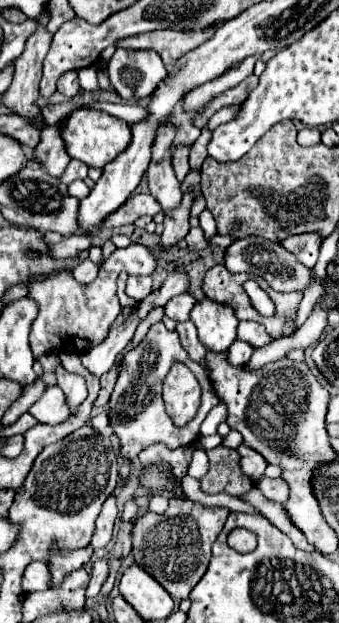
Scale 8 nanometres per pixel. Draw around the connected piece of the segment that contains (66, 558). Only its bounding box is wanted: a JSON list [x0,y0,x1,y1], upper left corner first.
[47,545,93,589]

